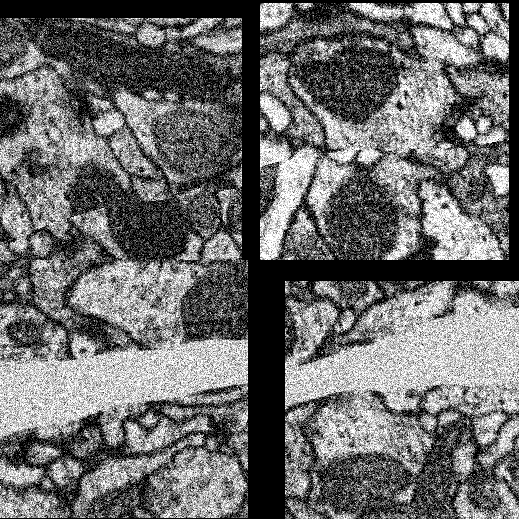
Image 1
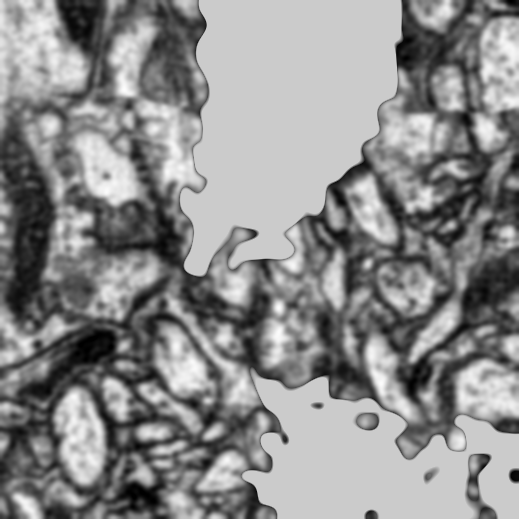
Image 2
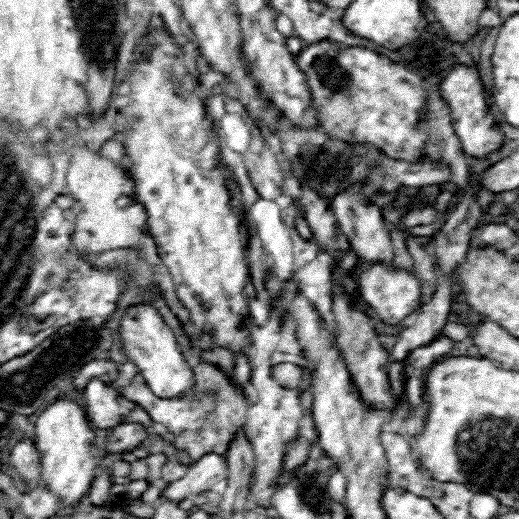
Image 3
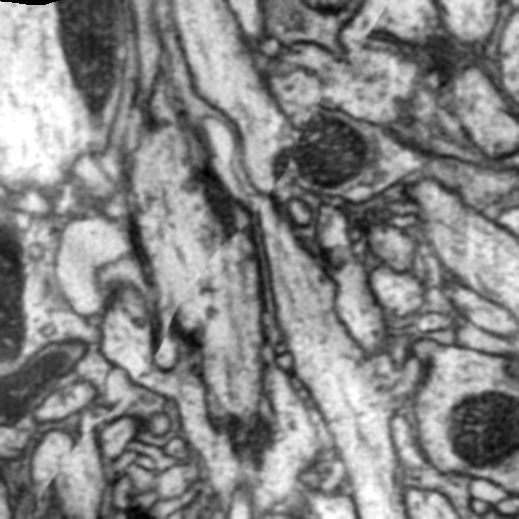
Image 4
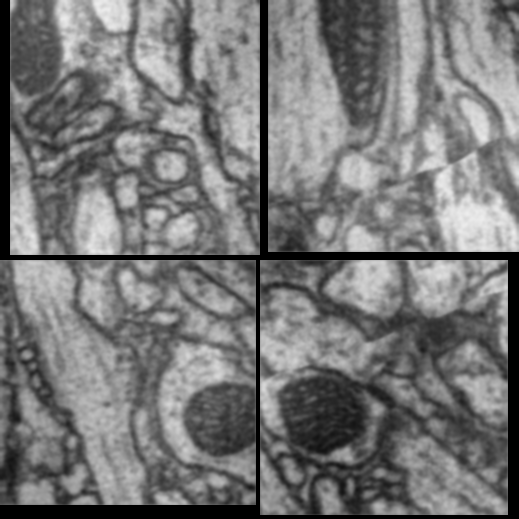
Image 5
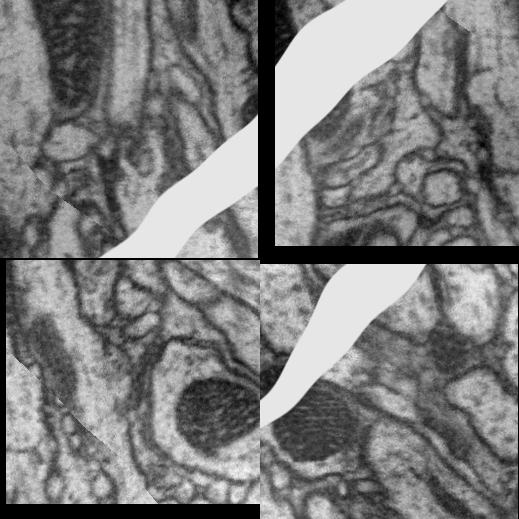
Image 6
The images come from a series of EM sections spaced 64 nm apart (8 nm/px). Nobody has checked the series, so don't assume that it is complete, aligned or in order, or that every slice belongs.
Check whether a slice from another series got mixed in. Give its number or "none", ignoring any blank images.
1

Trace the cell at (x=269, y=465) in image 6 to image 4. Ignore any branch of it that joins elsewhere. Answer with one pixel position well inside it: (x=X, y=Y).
(x=300, y=213)

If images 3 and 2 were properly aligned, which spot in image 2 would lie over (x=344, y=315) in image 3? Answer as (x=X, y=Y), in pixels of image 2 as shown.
(x=359, y=315)

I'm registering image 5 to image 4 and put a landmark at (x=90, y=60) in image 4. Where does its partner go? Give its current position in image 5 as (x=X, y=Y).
(x=351, y=43)

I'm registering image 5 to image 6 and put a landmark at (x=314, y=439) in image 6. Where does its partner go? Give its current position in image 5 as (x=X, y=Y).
(x=322, y=431)

